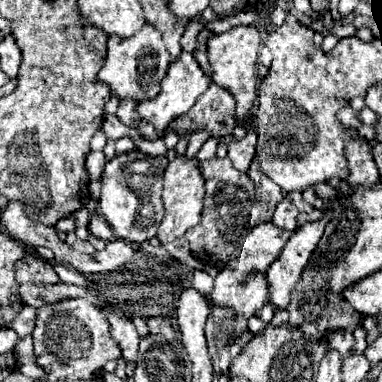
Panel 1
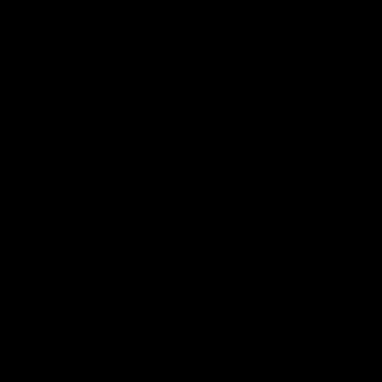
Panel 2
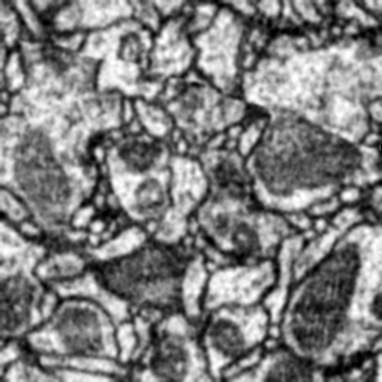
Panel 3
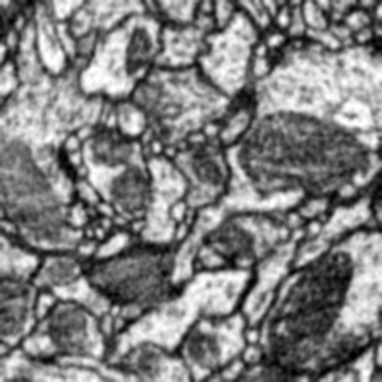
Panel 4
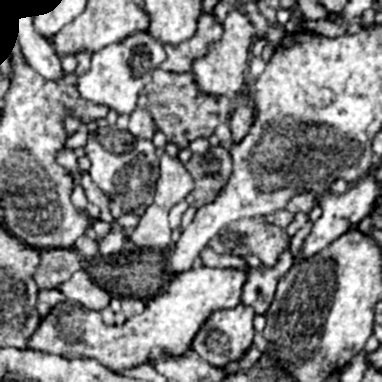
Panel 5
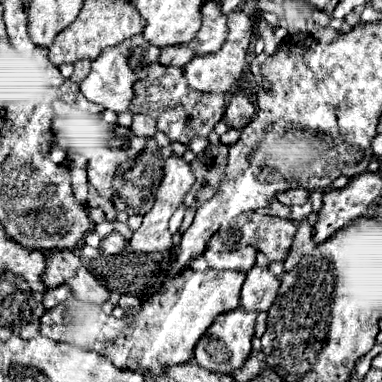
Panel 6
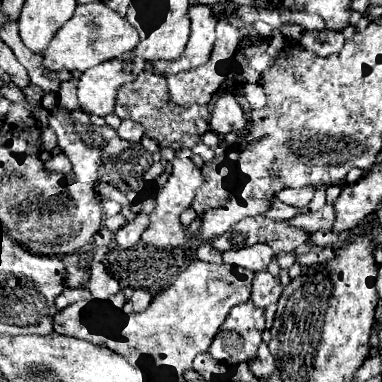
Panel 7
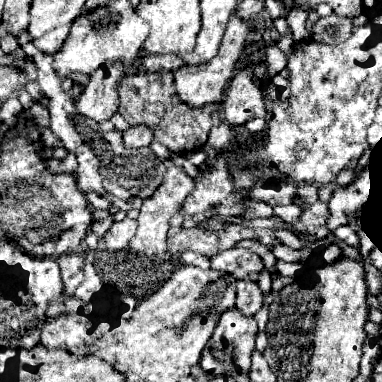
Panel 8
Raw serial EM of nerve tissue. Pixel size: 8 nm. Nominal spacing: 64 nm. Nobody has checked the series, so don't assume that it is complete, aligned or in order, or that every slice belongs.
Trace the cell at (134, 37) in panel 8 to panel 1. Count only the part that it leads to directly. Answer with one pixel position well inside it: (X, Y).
(113, 7)

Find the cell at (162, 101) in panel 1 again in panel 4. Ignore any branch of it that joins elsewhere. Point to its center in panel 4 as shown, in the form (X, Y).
(180, 45)

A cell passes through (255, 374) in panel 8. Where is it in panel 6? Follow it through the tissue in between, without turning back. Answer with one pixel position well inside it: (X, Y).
(249, 372)

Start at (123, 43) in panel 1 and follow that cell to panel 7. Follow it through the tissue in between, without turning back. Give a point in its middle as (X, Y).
(97, 91)

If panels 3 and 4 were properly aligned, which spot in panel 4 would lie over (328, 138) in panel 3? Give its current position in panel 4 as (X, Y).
(323, 135)

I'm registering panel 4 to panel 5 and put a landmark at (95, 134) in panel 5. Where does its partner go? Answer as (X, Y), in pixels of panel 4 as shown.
(85, 137)

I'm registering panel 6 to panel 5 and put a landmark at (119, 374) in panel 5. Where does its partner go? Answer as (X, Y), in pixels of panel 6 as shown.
(122, 370)

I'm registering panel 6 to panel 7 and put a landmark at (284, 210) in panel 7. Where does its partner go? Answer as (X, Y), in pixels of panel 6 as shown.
(272, 206)

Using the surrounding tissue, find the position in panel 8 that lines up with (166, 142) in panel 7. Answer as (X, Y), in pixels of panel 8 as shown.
(177, 143)

